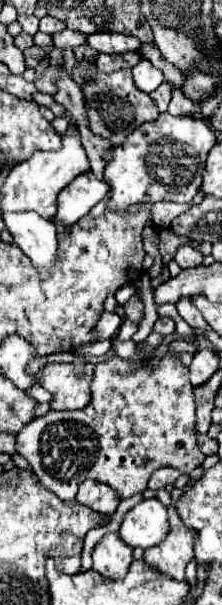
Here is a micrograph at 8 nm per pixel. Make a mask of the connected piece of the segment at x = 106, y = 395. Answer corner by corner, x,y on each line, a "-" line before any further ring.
136,345
136,355
128,361
128,359
120,359
118,355
114,355
112,359
108,361
102,361
94,367
94,379
92,379
92,399
90,403
80,409
80,411
50,411
42,417
36,417
32,419
32,423
28,423
28,427
24,427
24,431
20,431
20,435
16,435
16,453
22,455
28,465
32,467
32,471
38,475
40,483
50,489
52,493
56,493
60,499
74,499
76,497
76,491
78,491
78,485
84,481
84,479
94,479
94,481
100,481
100,483
106,483
110,485
114,491
118,491
118,495
122,499
128,499
136,493
142,493
148,485
148,479
150,475
160,469
160,467
174,467
178,469
180,473
190,473
192,469
200,467
202,461
206,459
204,453
198,449
198,443
196,443
196,429
194,429
194,393
192,393
192,383
188,379
188,367
184,367
178,359
176,353
172,351
166,351
160,359
158,365
150,367
148,361
154,357
154,349
152,347
144,347
144,345

